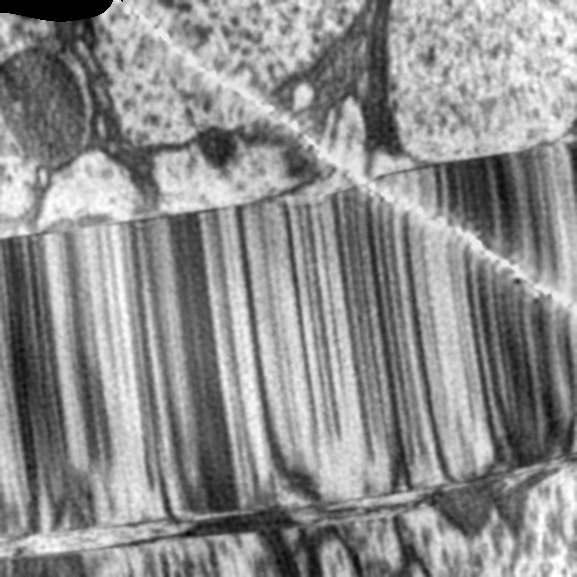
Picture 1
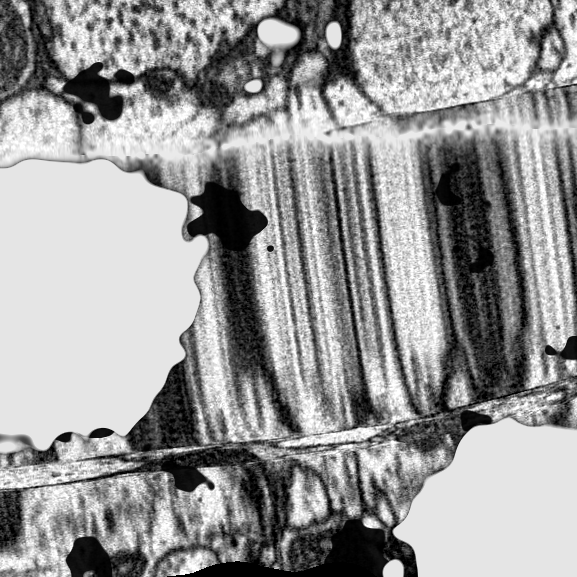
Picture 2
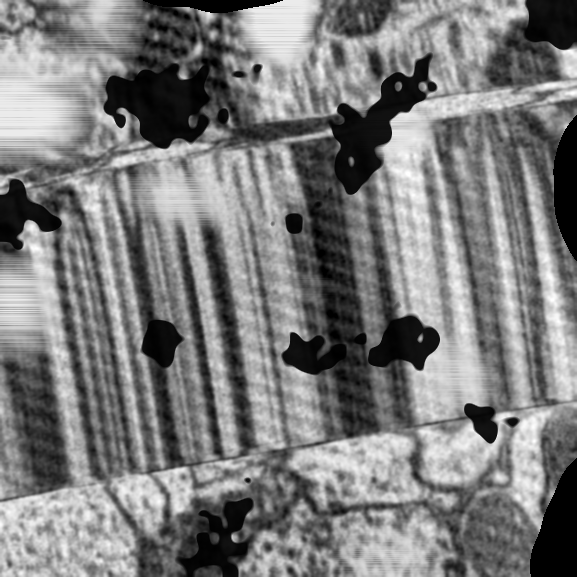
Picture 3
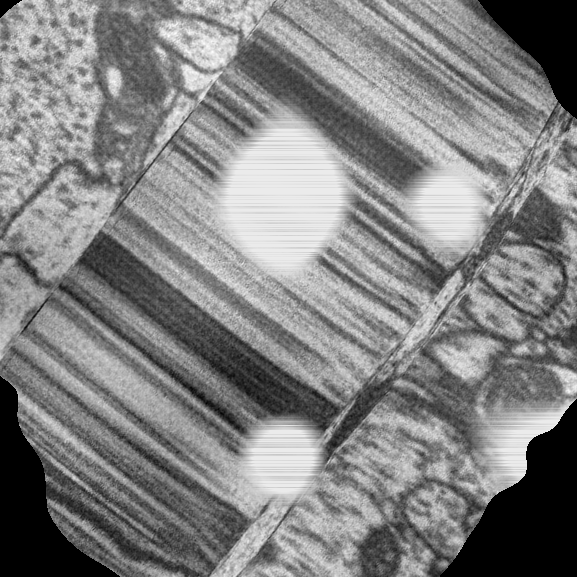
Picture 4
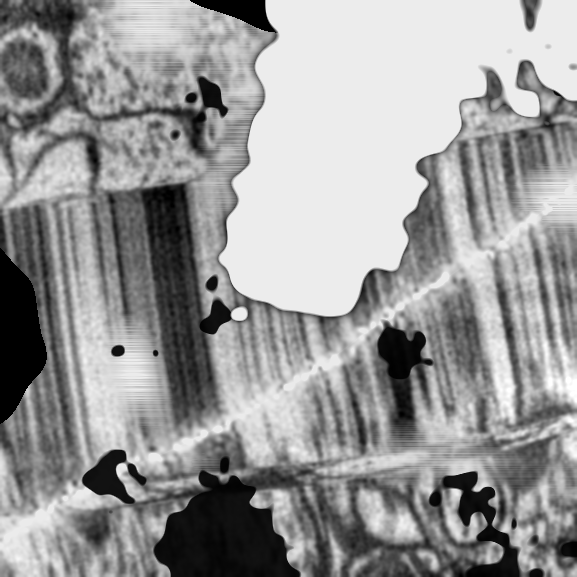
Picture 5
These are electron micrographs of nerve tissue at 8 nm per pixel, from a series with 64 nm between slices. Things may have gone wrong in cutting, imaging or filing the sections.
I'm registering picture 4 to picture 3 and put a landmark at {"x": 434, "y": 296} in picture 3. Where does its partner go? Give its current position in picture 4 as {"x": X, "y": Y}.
{"x": 131, "y": 394}

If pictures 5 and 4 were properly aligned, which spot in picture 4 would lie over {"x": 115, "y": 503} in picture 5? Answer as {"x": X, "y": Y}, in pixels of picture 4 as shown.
{"x": 273, "y": 528}

